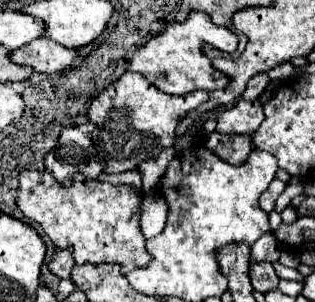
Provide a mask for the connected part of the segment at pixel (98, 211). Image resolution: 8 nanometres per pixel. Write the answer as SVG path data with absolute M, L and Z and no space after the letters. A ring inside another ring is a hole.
M24 171L16 203L28 219L42 225L58 249L72 247L76 265L118 263L124 273L130 273L152 261L152 255L146 251L146 237L140 231L142 191L136 187L110 185L80 175L72 187L62 187L48 171Z

